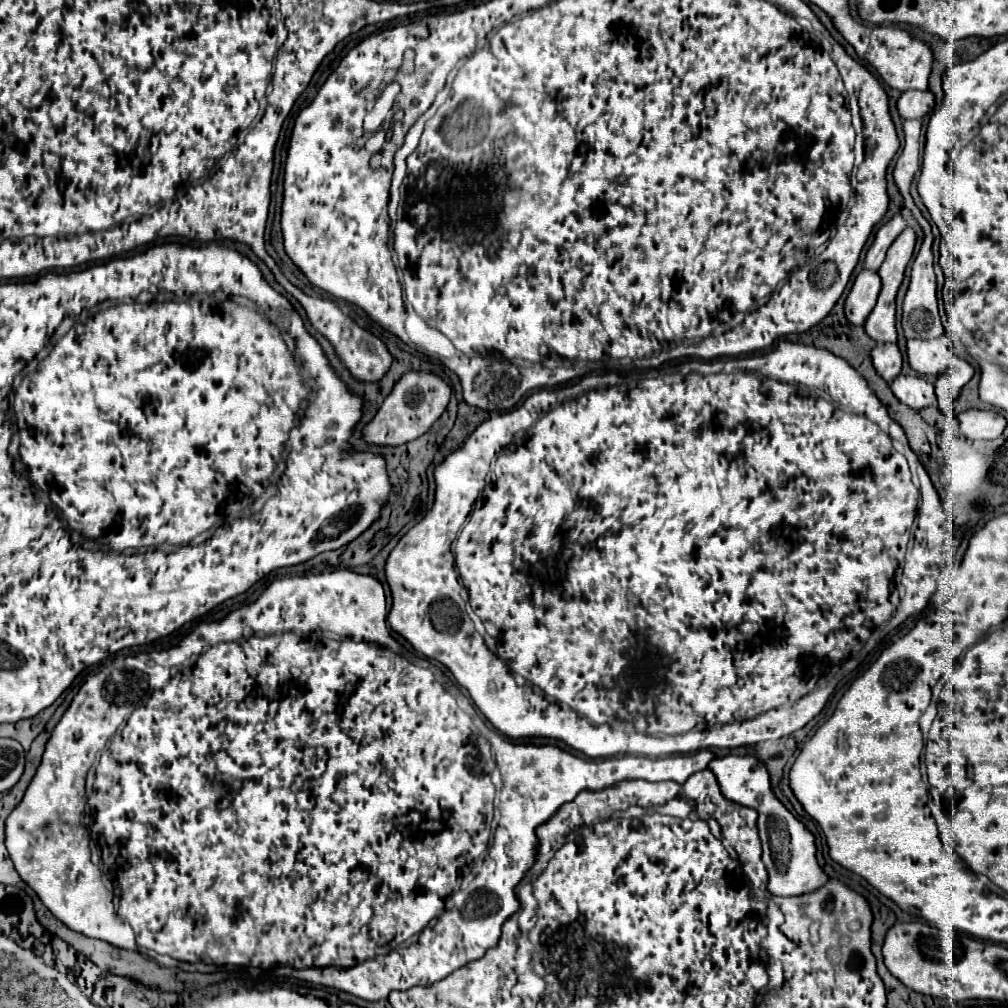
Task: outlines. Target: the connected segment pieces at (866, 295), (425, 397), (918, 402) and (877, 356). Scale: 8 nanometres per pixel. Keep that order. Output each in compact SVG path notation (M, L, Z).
M862 269L856 275L856 281L846 299L846 317L854 325L864 325L866 317L870 315L872 307L876 305L882 281L876 271Z
M408 371L394 385L392 393L384 399L380 411L372 419L370 425L364 427L364 439L376 445L404 445L420 435L424 435L434 421L442 417L450 403L452 389L450 385L434 375L432 371Z
M898 375L892 383L890 383L892 393L908 407L912 409L924 409L928 405L934 403L936 395L934 395L934 385L928 383L924 377L920 375Z
M878 343L872 349L872 359L878 375L884 381L892 381L902 369L902 353L896 343Z

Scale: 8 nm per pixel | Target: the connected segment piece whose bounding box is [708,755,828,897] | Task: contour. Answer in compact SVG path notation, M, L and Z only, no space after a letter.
M726 755L714 759L708 769L716 775L720 791L726 799L736 801L744 807L752 807L758 811L758 829L762 839L762 861L768 871L768 891L778 897L794 897L820 889L826 885L828 877L816 863L816 847L814 837L806 831L804 823L800 823L772 793L770 777L766 767L756 757L738 757Z

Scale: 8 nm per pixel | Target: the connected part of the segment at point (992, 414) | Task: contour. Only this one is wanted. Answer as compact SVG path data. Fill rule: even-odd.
M966 409L958 415L960 431L968 439L996 439L1006 427L1006 419L996 409Z

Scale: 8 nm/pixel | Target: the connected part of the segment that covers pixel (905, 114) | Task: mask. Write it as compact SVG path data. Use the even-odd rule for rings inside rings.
M904 91L898 99L898 113L902 119L922 119L934 109L932 91Z

